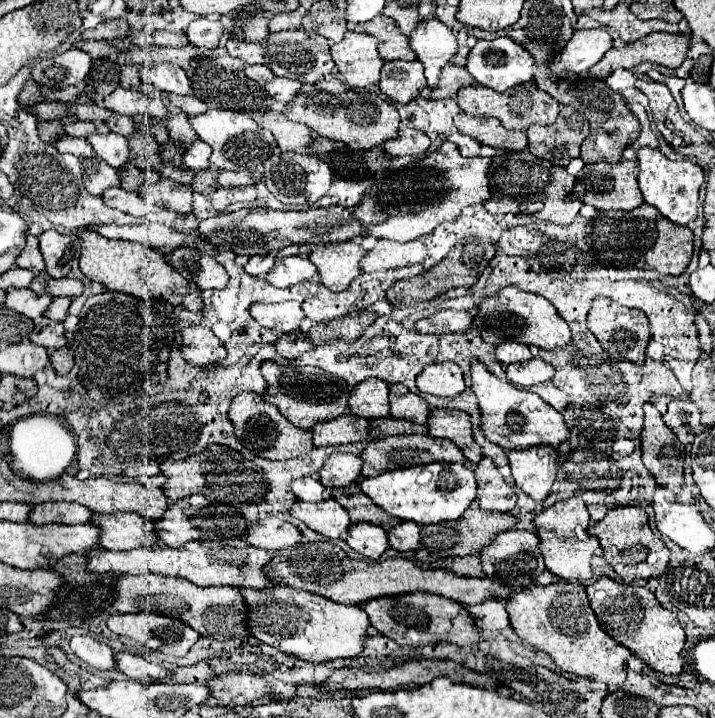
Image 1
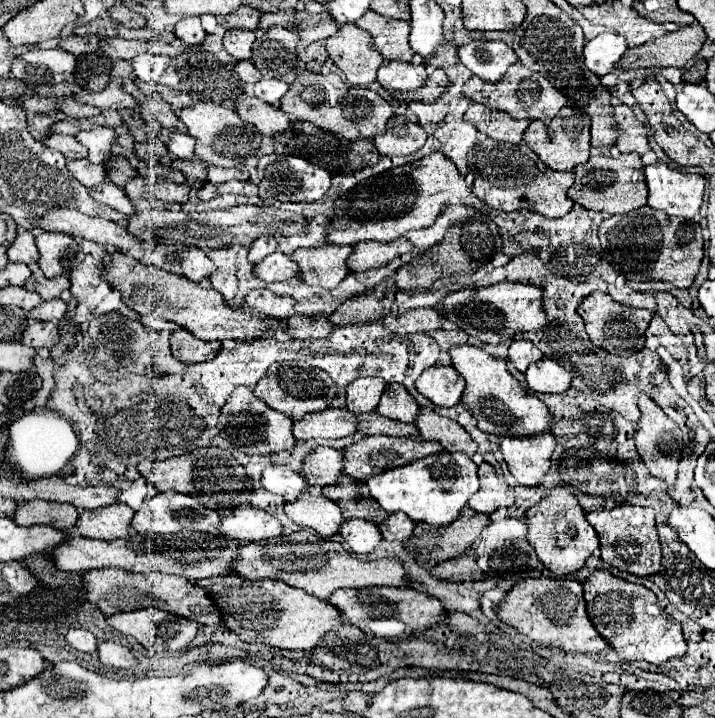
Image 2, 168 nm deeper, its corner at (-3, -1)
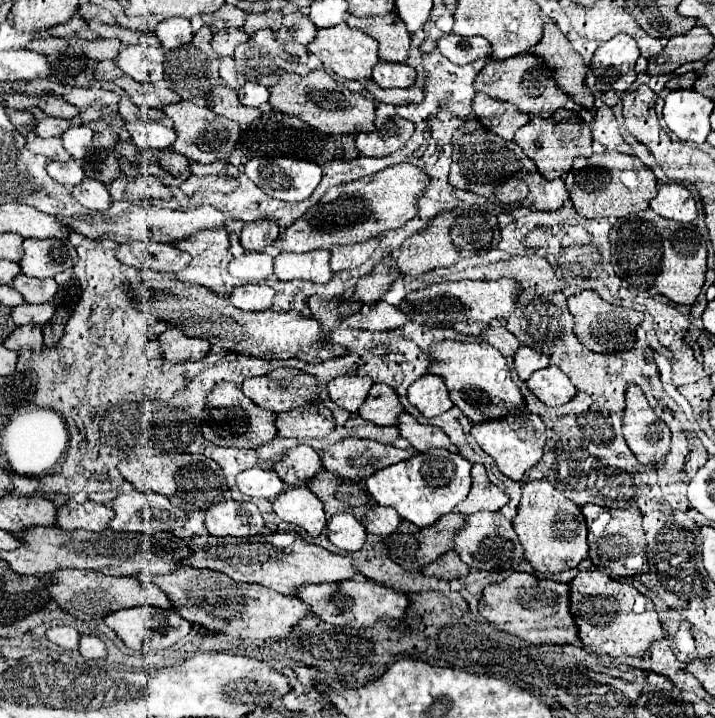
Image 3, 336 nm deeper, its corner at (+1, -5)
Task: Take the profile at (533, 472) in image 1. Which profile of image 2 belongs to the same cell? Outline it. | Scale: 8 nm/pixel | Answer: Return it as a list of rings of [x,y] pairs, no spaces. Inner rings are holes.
[[[551,432],[525,438],[501,436],[499,450],[509,466],[509,472],[519,484],[537,486],[537,482],[549,470],[551,454],[555,450],[555,436]]]

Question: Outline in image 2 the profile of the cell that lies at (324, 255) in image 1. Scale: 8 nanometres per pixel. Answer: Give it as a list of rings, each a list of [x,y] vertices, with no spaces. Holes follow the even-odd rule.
[[[325,244],[319,248],[297,248],[293,254],[289,254],[289,258],[299,264],[303,282],[323,288],[335,288],[349,274],[349,254],[351,246]]]

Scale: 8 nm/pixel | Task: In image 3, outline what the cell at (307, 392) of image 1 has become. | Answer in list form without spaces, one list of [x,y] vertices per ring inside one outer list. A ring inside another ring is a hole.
[[[279,368],[259,378],[247,378],[241,390],[257,406],[271,412],[307,408],[319,398],[317,378],[295,368]]]

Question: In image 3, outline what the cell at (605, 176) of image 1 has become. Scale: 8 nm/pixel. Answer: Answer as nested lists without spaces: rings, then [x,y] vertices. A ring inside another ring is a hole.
[[[603,152],[589,158],[577,158],[571,172],[565,176],[565,186],[577,214],[583,218],[621,218],[633,212],[641,212],[649,208],[649,200],[657,192],[657,180],[653,176],[653,170],[647,168],[637,156],[621,152]]]

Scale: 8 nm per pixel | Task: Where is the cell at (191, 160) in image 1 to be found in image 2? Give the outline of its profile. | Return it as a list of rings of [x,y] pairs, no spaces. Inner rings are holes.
[[[169,134],[167,148],[177,154],[177,158],[193,158],[195,140],[189,134]]]

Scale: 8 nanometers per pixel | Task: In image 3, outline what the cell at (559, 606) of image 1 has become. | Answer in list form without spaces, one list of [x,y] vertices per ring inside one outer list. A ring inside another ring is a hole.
[[[515,572],[507,580],[499,584],[489,584],[483,590],[483,598],[479,602],[479,612],[489,622],[493,622],[499,630],[519,636],[531,644],[573,644],[583,646],[579,640],[579,628],[569,610],[569,586],[537,578],[525,572]]]

